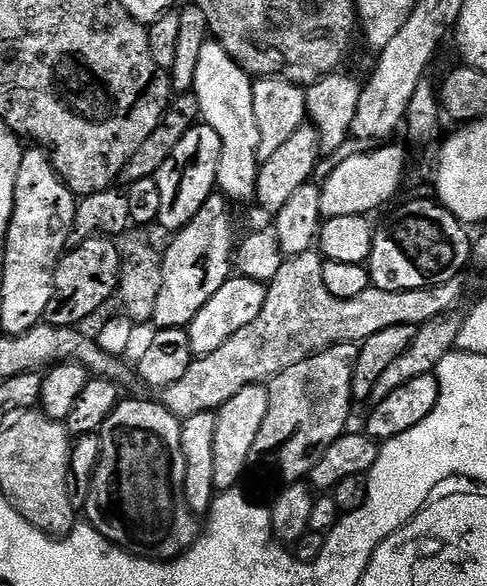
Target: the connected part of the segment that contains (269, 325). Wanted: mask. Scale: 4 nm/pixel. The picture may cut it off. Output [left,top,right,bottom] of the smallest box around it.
[160,250,466,418]

